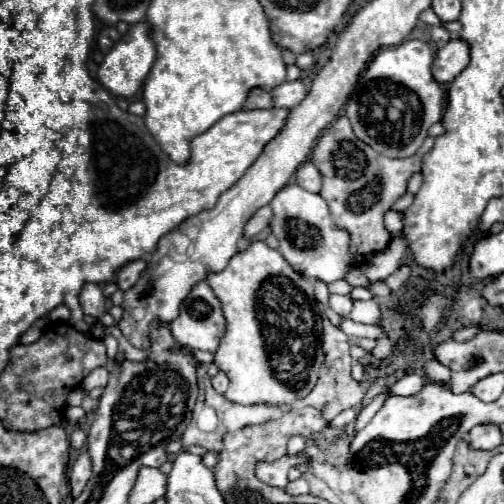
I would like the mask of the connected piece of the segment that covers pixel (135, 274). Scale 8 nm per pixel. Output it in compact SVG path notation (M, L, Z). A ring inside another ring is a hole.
M134 260L134 262L128 262L126 266L120 268L118 272L118 278L116 278L116 284L120 290L128 290L136 284L136 280L140 278L142 270L146 268L146 262L144 260Z

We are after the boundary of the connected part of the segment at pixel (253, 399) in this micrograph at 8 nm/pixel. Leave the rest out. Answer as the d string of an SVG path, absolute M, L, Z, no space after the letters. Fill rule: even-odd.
M256 240L244 252L232 256L228 266L222 272L208 274L206 282L214 290L216 298L222 302L226 318L226 334L220 340L220 346L214 354L214 362L230 378L226 398L238 404L292 404L294 400L304 398L316 384L320 364L324 360L322 352L322 324L314 320L312 302L314 302L314 282L296 274L292 266L284 260L278 250L266 246L266 242Z

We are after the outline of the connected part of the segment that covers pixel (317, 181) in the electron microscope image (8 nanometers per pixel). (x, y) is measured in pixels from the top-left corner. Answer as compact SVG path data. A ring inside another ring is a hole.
M304 162L296 172L296 182L308 192L318 192L322 184L322 176L312 162Z

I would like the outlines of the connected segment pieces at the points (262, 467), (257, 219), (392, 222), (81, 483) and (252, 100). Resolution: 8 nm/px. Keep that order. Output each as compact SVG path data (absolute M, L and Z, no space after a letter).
M284 456L280 460L274 462L260 462L256 466L256 476L266 482L268 486L276 486L276 488L286 488L288 484L288 470L296 464L300 464L302 458L298 456Z
M264 206L264 208L256 210L254 216L244 226L244 238L254 238L256 234L260 234L270 224L270 220L272 220L270 206Z
M390 210L390 212L384 216L384 224L386 224L386 228L390 230L390 234L396 236L396 234L404 228L404 214L402 214L402 212L396 212L396 210Z
M82 450L80 456L78 456L78 460L74 462L74 466L70 470L72 496L78 496L84 490L86 482L90 480L90 476L92 476L92 460L90 460L90 454L86 450Z
M254 88L254 90L248 94L248 98L246 98L246 102L244 102L244 108L246 108L246 110L272 108L272 98L270 98L270 94L268 94L266 90Z

